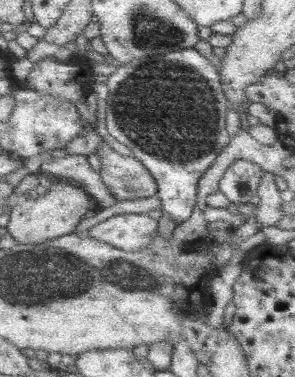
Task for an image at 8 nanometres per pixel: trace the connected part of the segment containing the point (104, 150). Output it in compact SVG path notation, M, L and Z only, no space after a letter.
M106 140L99 144L96 153L102 161L99 172L103 181L117 199L133 201L158 195L158 183L141 160L115 151Z

